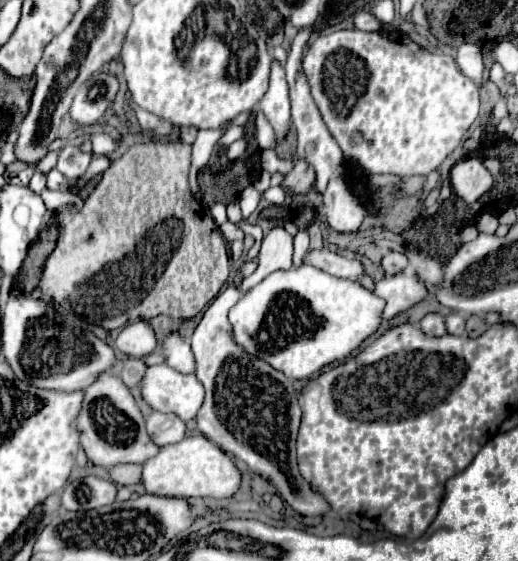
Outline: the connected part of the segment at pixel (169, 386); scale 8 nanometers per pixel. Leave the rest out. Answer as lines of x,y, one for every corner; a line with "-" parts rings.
161,364
147,368
141,394
153,410
171,412
183,422
189,422
197,416
205,392
195,374
181,374
171,366

